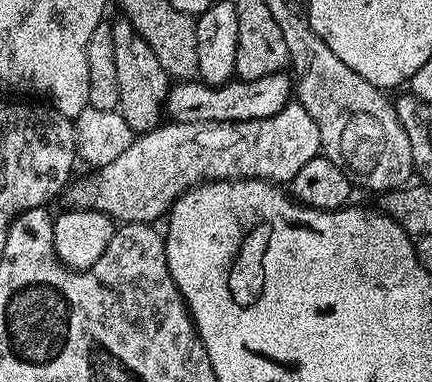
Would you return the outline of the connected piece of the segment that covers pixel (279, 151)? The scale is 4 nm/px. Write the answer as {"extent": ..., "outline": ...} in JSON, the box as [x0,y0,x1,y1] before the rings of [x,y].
{"extent":[66,102,321,224],"outline":[[[289,102],[283,110],[270,118],[258,118],[250,122],[190,122],[189,124],[164,122],[154,130],[137,135],[129,148],[120,157],[114,158],[114,162],[103,164],[99,170],[93,171],[91,173],[93,176],[84,176],[81,180],[79,178],[73,179],[66,189],[66,197],[68,196],[69,202],[72,203],[69,205],[73,209],[101,212],[109,216],[113,222],[119,222],[120,224],[152,224],[156,222],[159,216],[160,219],[167,217],[172,203],[184,192],[189,192],[191,188],[198,188],[202,184],[213,184],[215,180],[267,180],[269,184],[284,186],[294,178],[294,174],[298,174],[298,170],[302,170],[302,166],[306,166],[306,162],[310,162],[319,155],[321,155],[321,151],[318,122],[314,122],[314,118],[310,118],[310,114],[306,114],[306,110],[298,102]]]}

